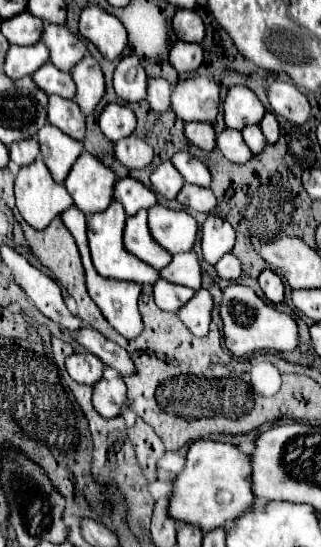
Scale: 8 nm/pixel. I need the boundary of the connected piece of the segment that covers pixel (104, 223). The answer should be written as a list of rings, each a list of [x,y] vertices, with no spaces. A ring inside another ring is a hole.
[[[111,203],[103,213],[89,215],[87,219],[87,239],[89,239],[89,249],[91,249],[91,259],[101,277],[107,279],[123,279],[123,281],[133,281],[139,285],[153,285],[159,279],[159,271],[153,267],[147,267],[147,263],[139,263],[139,259],[133,259],[133,255],[127,255],[123,251],[123,227],[125,227],[125,215],[123,207],[119,203]]]

